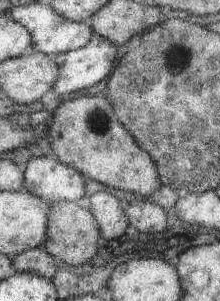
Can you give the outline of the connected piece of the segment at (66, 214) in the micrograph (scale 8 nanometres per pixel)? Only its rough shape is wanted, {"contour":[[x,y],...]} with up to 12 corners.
{"contour":[[54,202],[44,247],[72,265],[94,261],[103,238],[95,215]]}

